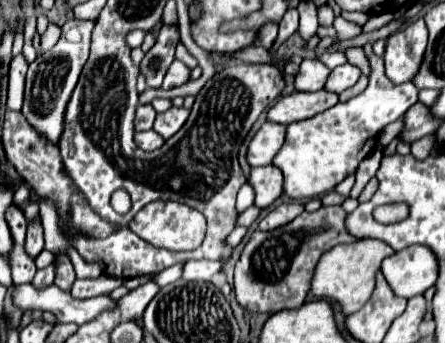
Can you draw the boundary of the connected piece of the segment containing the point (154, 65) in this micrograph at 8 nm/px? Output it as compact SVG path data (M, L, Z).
M165 24L161 28L157 44L145 54L139 70L147 76L147 86L159 88L169 64L175 60L175 46L179 42L179 28L175 24Z

